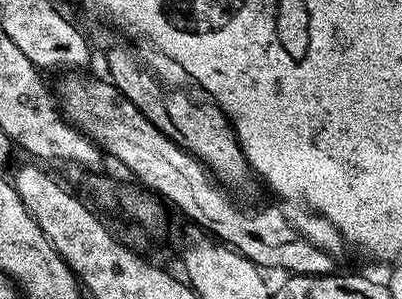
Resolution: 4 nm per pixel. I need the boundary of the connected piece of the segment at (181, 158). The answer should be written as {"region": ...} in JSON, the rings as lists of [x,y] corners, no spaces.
{"region":[[[67,73],[62,76],[59,84],[54,84],[53,94],[59,104],[63,116],[71,124],[92,139],[101,148],[104,156],[112,155],[127,171],[132,171],[136,179],[148,192],[154,193],[160,200],[172,203],[181,214],[190,222],[202,227],[208,235],[214,235],[221,243],[242,253],[246,259],[253,261],[261,269],[267,267],[280,267],[283,273],[292,275],[329,275],[336,270],[335,263],[323,251],[318,251],[307,239],[302,239],[293,228],[287,224],[287,219],[275,207],[263,207],[260,211],[242,211],[240,204],[232,196],[228,195],[207,172],[199,160],[193,158],[181,145],[177,145],[125,93],[121,93],[115,84],[106,78],[94,79],[87,73]]]}

